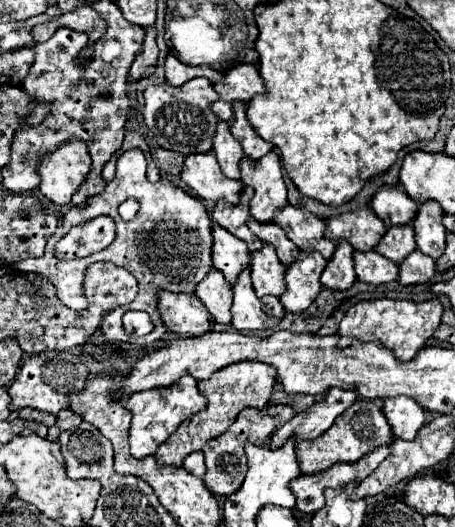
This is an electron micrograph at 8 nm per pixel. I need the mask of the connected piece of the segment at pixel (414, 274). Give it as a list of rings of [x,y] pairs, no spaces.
[[[421,251],[409,255],[403,265],[399,265],[399,283],[401,285],[421,285],[429,283],[435,275],[435,261],[425,257]]]

